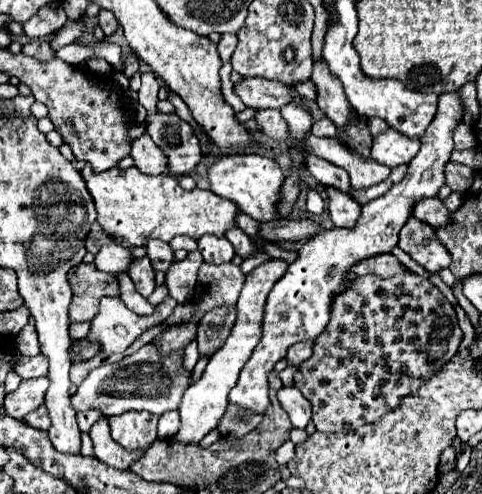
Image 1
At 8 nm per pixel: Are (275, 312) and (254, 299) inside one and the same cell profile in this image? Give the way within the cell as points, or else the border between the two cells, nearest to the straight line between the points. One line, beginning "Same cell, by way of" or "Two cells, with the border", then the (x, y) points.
Two cells, with the border (248, 360), (261, 340), (261, 323), (263, 322), (265, 303), (269, 293), (272, 291), (274, 284), (284, 276), (289, 265)

